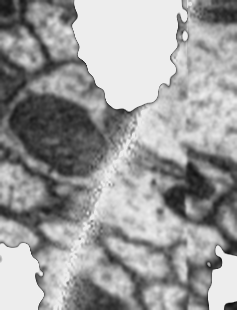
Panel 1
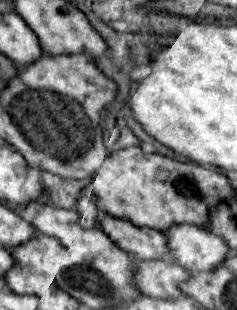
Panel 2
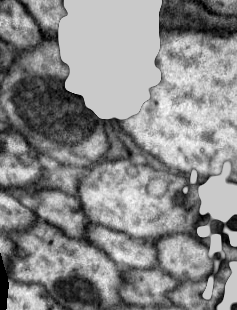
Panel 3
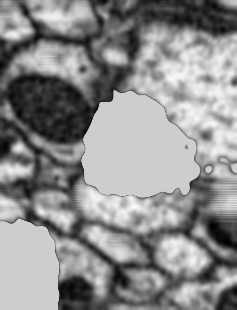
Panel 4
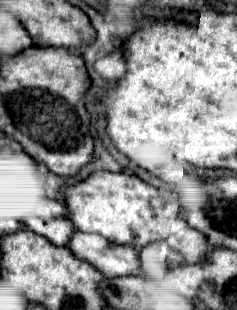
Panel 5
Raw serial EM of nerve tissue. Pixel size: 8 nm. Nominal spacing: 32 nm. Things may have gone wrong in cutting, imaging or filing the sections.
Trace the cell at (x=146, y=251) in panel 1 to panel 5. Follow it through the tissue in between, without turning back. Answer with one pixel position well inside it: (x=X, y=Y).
(x=115, y=261)

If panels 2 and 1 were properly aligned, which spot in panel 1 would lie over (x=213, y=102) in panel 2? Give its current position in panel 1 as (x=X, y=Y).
(x=211, y=95)

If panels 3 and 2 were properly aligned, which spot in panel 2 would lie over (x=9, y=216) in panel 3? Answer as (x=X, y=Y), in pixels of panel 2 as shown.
(x=3, y=228)

